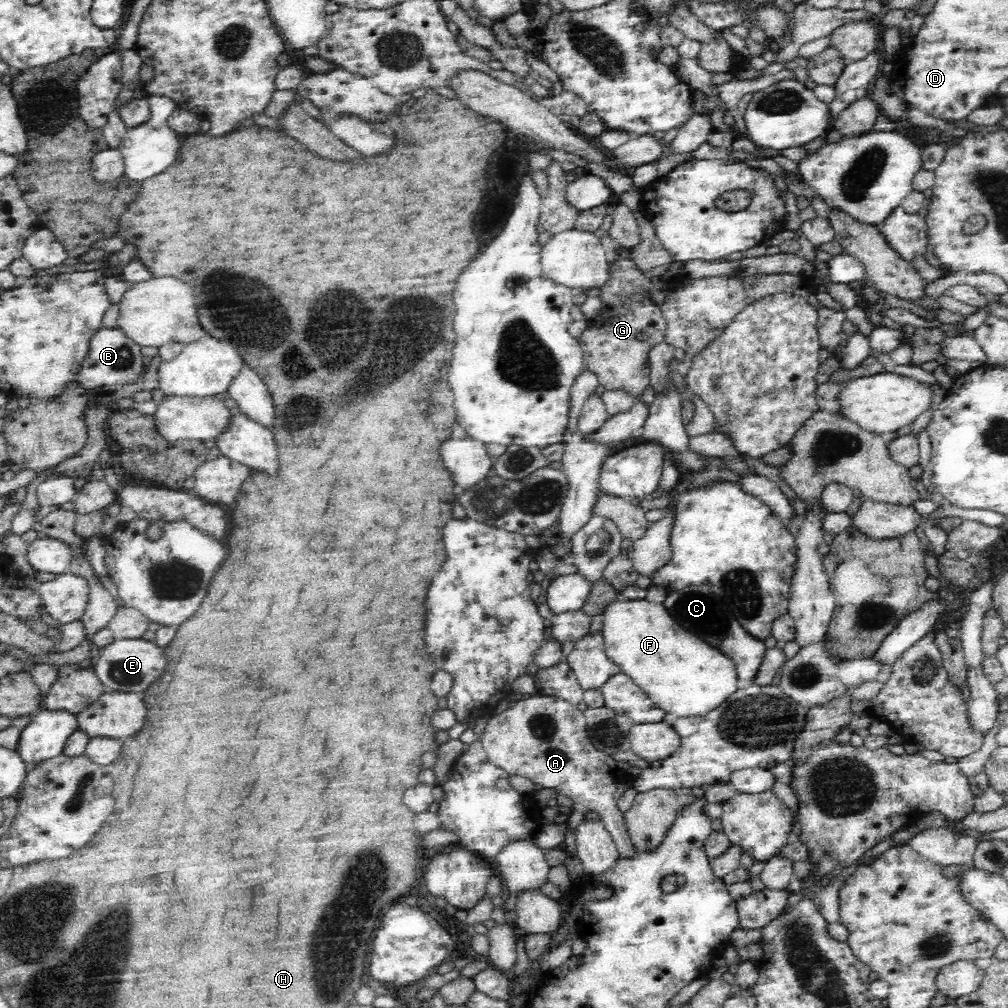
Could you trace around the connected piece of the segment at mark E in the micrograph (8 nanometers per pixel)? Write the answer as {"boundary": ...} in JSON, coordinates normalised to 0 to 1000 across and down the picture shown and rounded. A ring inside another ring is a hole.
{"boundary":[[[113,634],[111,639],[100,642],[98,645],[95,670],[105,685],[117,687],[142,688],[151,677],[157,675],[157,671],[165,663],[165,653],[161,643],[153,636],[143,634]]]}

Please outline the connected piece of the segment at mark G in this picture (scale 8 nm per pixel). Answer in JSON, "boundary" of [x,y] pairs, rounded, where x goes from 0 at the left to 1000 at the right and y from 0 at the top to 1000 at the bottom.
{"boundary":[[[621,250],[614,253],[604,264],[605,274],[595,284],[594,296],[597,308],[593,315],[582,317],[583,323],[574,335],[578,347],[580,365],[593,374],[593,382],[601,388],[619,388],[635,394],[645,381],[643,349],[657,339],[663,319],[656,304],[645,297],[648,281]]]}

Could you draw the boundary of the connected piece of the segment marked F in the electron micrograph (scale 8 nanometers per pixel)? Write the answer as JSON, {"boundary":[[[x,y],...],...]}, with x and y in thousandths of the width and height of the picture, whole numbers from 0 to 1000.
{"boundary":[[[624,594],[619,597],[610,596],[601,603],[598,610],[601,649],[613,659],[617,668],[625,672],[651,697],[653,703],[659,705],[662,712],[698,710],[732,685],[732,667],[725,653],[673,621],[658,598]]]}

